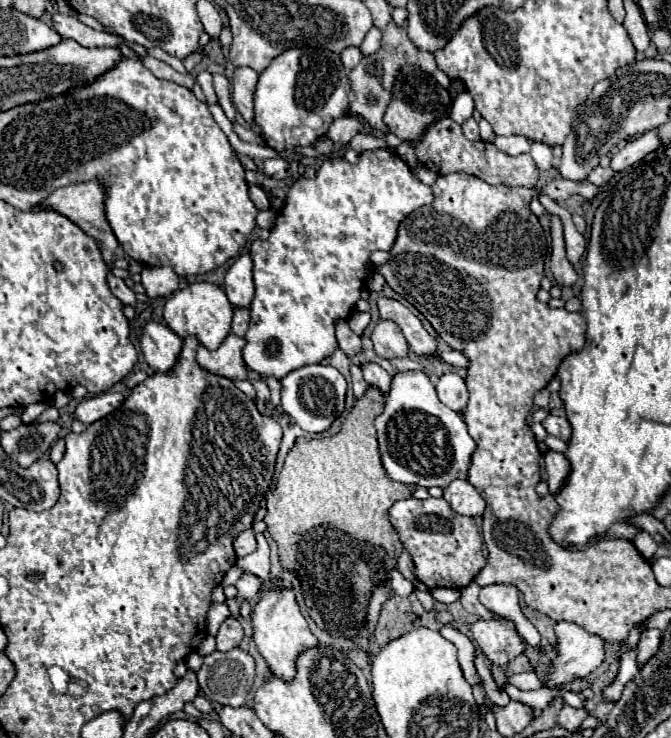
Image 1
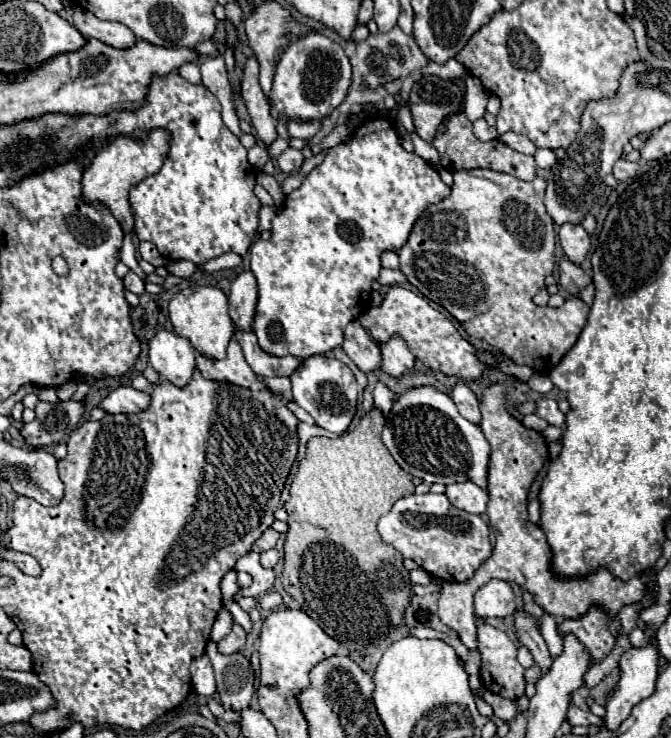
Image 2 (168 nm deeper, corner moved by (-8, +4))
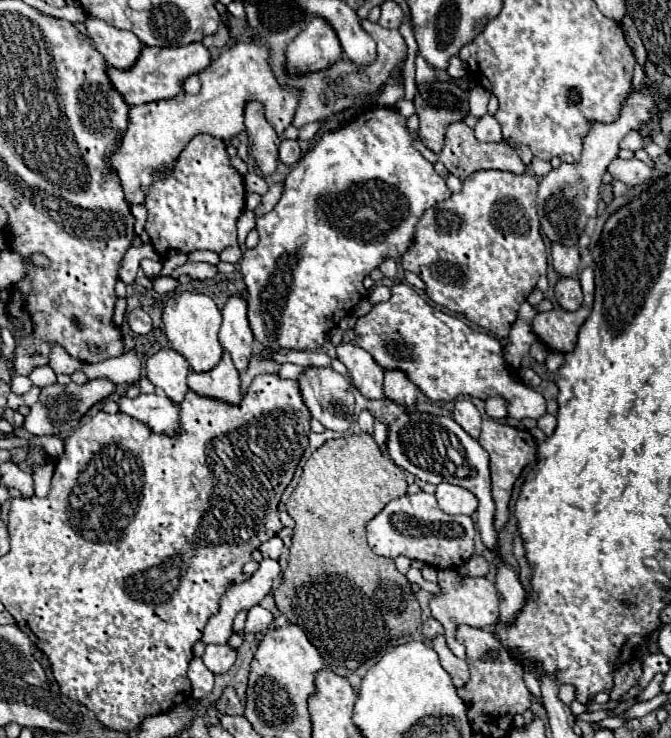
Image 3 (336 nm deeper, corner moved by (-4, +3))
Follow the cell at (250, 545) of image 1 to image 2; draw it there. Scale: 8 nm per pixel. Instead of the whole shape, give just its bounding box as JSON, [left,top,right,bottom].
[252,529,280,553]

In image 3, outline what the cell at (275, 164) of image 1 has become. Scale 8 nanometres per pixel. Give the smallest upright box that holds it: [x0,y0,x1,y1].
[280,140,302,166]

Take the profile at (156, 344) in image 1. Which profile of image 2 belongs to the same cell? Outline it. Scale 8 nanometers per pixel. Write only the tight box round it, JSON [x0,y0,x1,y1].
[148,331,196,387]

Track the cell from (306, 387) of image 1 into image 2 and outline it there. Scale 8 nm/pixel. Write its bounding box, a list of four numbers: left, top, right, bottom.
[292,355,358,433]

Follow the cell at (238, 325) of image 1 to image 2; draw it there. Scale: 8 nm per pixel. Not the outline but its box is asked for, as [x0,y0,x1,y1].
[234,331,302,377]

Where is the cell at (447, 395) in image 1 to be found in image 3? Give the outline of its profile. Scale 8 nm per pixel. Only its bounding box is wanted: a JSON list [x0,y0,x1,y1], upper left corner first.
[452,398,482,438]

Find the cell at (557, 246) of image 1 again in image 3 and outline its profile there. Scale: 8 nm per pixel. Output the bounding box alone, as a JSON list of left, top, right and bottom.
[556,278,582,310]

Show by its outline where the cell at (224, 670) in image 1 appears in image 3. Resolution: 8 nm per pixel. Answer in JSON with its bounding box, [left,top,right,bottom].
[218,686,244,714]

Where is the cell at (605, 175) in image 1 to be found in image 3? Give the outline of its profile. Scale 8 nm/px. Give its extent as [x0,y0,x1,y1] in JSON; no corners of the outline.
[608,158,650,186]

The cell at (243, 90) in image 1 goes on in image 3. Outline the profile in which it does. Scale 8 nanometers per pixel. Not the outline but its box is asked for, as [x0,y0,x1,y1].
[244,100,280,176]

